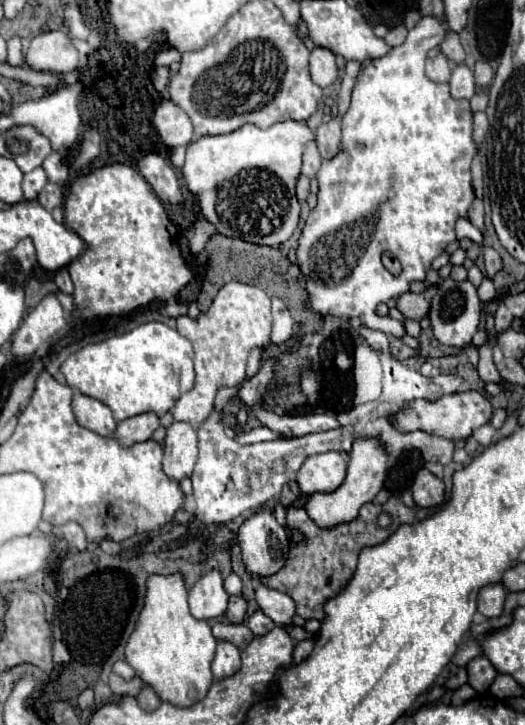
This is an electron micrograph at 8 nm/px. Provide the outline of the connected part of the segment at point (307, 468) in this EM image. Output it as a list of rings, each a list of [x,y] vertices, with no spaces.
[[[324,452],[306,458],[296,476],[300,492],[310,496],[320,490],[336,490],[336,486],[344,482],[346,466],[346,458],[338,452]]]

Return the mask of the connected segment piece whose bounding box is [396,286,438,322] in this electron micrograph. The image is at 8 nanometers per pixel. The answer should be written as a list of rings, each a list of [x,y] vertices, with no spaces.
[[[428,286],[424,292],[420,294],[412,294],[412,292],[406,292],[398,298],[398,310],[404,314],[404,318],[410,318],[410,320],[422,320],[428,316],[428,310],[430,310],[430,302],[432,298],[436,296],[436,286]]]

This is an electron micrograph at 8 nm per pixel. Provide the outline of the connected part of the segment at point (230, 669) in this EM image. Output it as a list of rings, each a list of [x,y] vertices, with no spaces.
[[[218,642],[216,656],[212,662],[212,674],[216,680],[230,678],[240,670],[240,650],[230,642]]]

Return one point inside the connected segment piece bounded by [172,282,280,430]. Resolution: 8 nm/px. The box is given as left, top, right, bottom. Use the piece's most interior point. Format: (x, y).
(239, 320)

